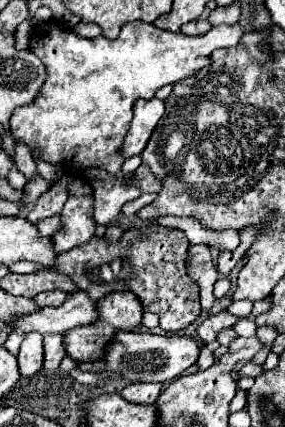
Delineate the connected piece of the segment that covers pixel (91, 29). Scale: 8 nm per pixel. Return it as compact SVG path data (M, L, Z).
M79 23L74 26L77 35L86 38L94 38L101 34L101 28L95 23Z

